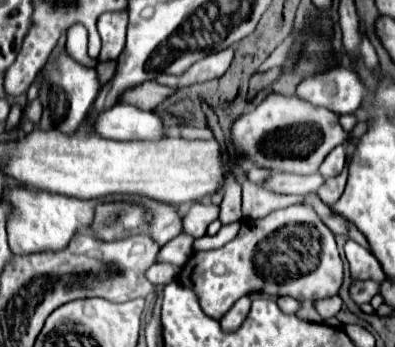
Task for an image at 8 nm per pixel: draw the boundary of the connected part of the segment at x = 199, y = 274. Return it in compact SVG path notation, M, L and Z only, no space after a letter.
M291 205L269 213L265 219L241 221L241 231L231 243L215 251L195 253L189 261L189 267L191 267L189 279L193 283L193 291L199 297L201 309L213 319L221 319L237 299L249 293L263 291L267 295L279 297L291 295L297 301L325 299L337 295L343 283L343 261L335 245L335 235L327 229L327 225L323 225L323 221L317 217L311 205Z

